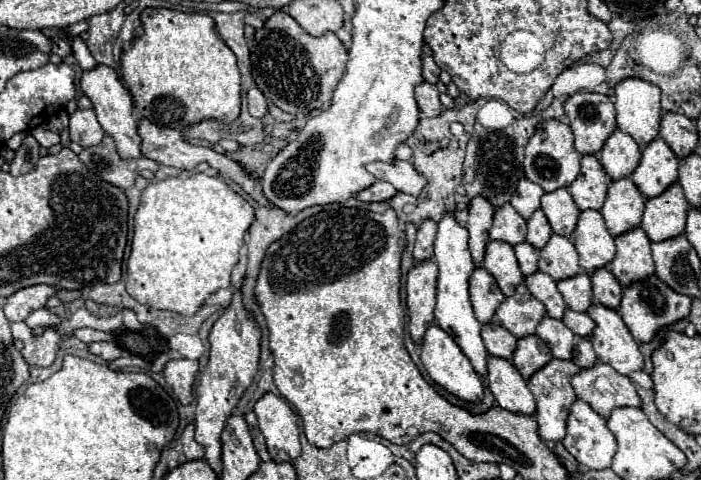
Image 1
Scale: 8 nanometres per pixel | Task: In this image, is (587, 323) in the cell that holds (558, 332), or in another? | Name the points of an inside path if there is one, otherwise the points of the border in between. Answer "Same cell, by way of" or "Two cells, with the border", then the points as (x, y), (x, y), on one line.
Two cells, with the border (562, 320), (575, 333), (575, 336), (578, 337)

